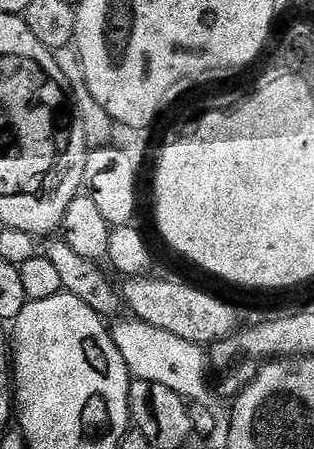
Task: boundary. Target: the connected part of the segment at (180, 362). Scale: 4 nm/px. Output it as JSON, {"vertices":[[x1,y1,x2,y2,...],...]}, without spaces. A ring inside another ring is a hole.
{"vertices":[[125,318,120,320,122,323,117,328,112,328,111,334,130,376,134,380,167,385,186,400,197,405,204,404,209,391,211,395,211,372,207,366,206,348,191,341,183,341,183,337,175,337,175,333,155,329,155,325,147,325,139,319]]}

